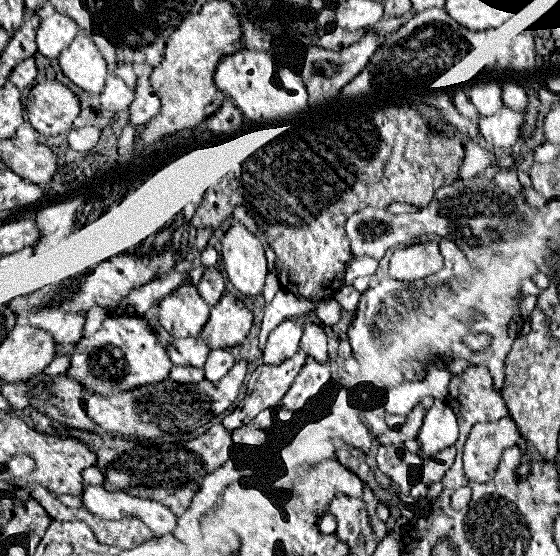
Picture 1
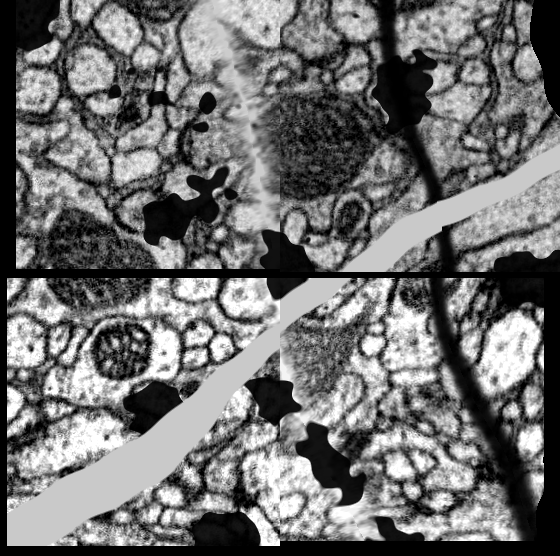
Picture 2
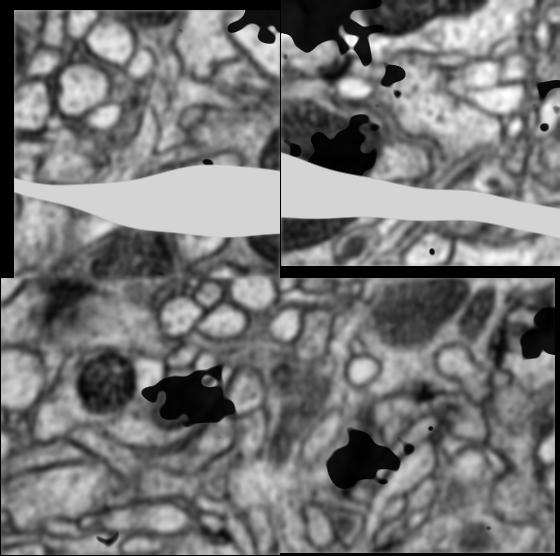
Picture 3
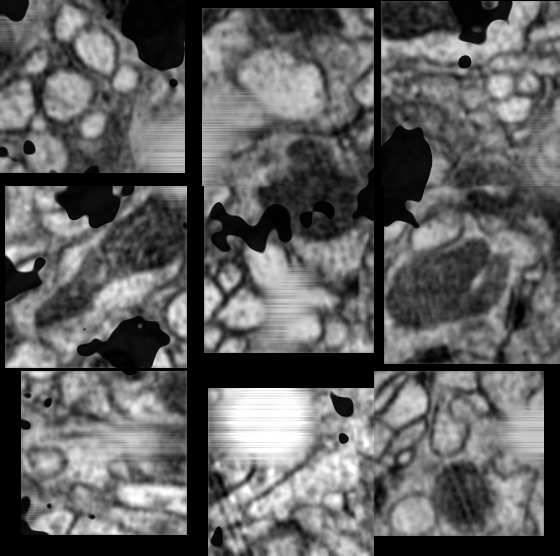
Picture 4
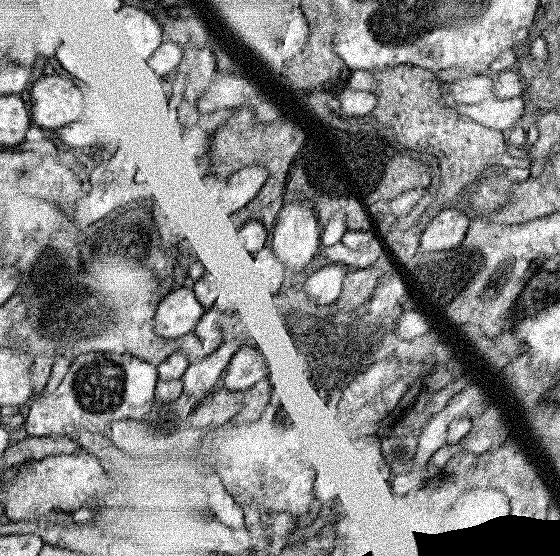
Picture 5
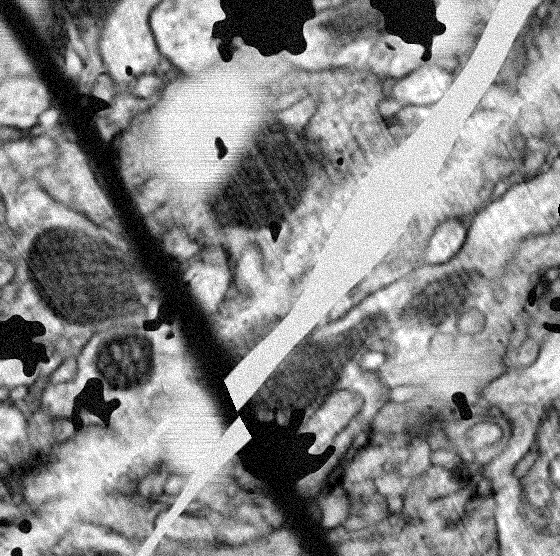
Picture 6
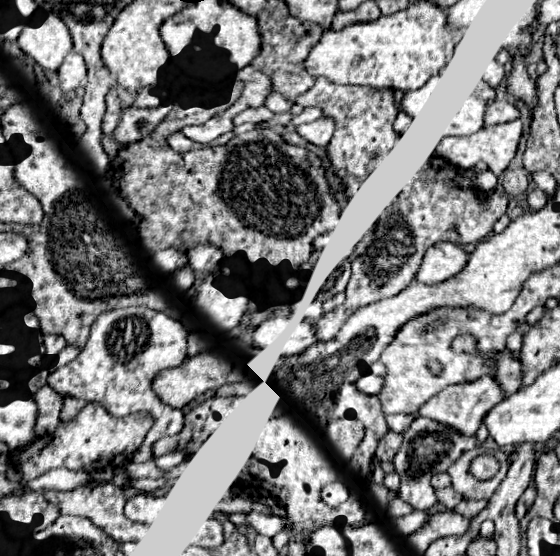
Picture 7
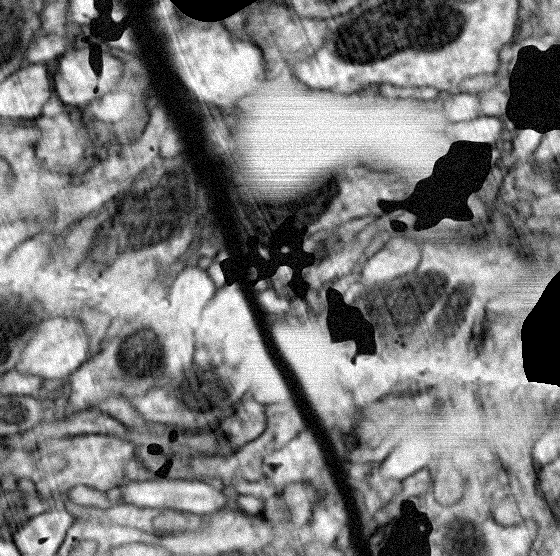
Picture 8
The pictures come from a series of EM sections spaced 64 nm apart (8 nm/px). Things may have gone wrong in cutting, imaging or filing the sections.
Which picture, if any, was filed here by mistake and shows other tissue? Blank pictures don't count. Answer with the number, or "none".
none

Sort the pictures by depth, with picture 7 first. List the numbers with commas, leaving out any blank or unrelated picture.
7, 6, 2, 5, 3, 8, 4, 1

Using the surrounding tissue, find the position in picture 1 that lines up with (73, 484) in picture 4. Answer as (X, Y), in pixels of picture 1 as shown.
(46, 490)

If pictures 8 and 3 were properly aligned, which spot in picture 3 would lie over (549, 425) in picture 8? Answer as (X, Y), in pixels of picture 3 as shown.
(550, 432)

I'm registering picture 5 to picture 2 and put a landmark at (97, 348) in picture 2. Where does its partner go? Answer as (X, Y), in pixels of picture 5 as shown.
(76, 384)

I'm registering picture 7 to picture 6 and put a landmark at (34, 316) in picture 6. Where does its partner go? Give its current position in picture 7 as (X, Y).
(49, 292)

